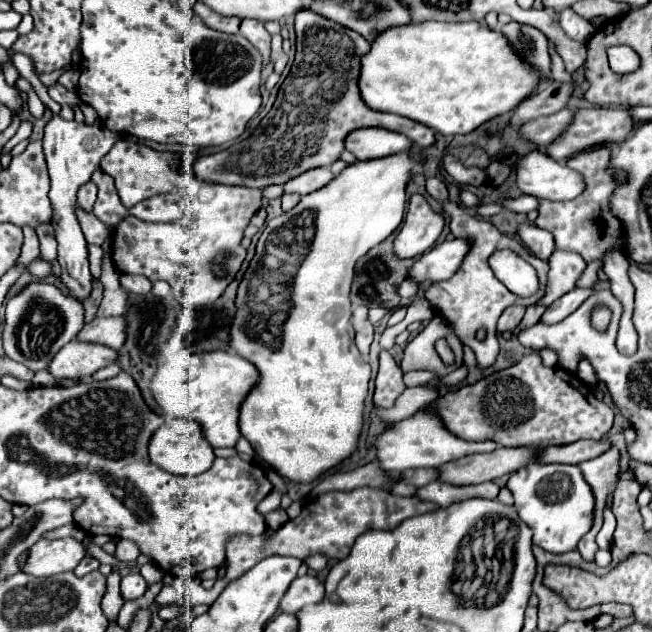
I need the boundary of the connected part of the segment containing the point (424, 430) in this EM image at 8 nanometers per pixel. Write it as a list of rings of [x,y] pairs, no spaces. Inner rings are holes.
[[[427,405],[419,409],[415,415],[395,423],[389,431],[381,433],[375,441],[377,445],[377,459],[381,467],[391,473],[399,475],[407,469],[419,469],[419,467],[441,467],[449,461],[457,461],[465,455],[475,455],[475,453],[489,453],[497,449],[497,443],[493,441],[483,441],[483,443],[469,443],[465,439],[457,439],[449,429],[441,423],[437,411],[433,405]]]

